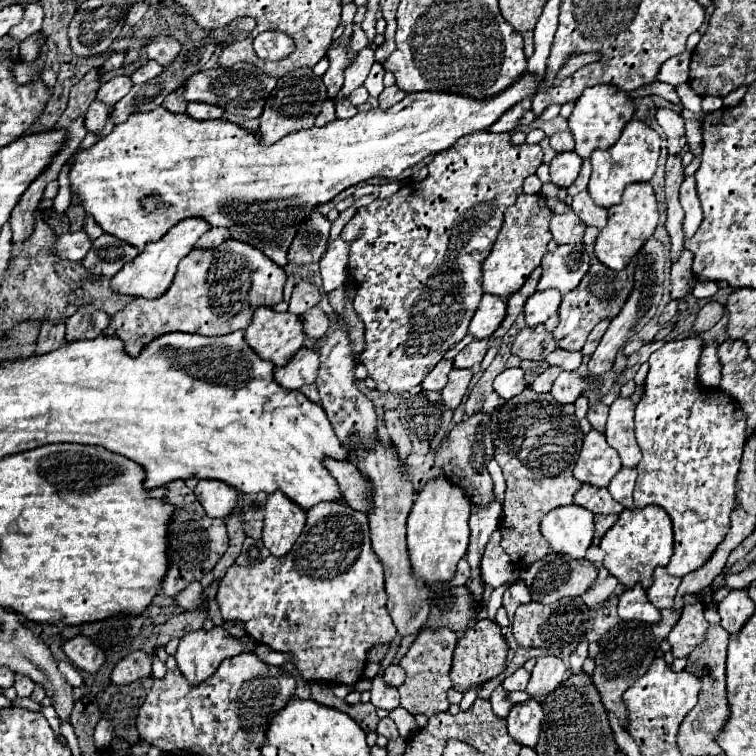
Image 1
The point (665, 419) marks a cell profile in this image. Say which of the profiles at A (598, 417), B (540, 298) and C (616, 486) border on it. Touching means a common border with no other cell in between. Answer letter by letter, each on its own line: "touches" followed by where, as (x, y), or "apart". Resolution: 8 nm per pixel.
A: apart
B: apart
C: touches (634, 487)

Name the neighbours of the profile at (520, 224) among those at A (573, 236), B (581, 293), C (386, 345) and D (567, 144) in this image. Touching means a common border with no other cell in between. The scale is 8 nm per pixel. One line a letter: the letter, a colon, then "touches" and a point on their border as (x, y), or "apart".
A: touches (549, 227)
B: apart
C: touches (495, 242)
D: apart

